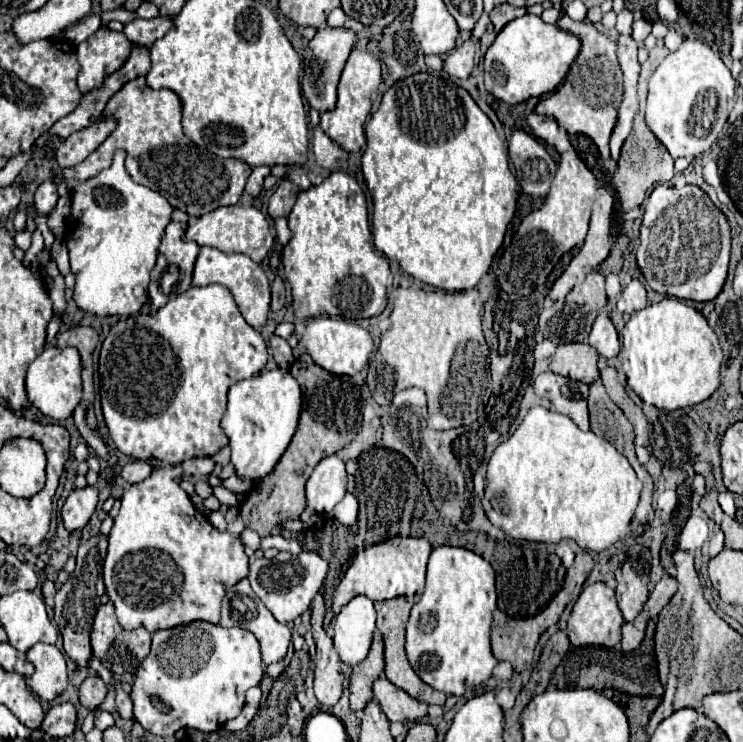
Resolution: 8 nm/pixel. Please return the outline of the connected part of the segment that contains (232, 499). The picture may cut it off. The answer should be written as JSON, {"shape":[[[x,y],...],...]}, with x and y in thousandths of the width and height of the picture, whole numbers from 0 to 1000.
{"shape":[[[289,658],[289,663],[287,663],[292,671],[295,671],[295,677],[300,679],[300,682],[306,682],[306,685],[316,685],[319,682],[319,668],[314,666],[314,663],[308,663],[308,660],[303,660],[303,658]]]}

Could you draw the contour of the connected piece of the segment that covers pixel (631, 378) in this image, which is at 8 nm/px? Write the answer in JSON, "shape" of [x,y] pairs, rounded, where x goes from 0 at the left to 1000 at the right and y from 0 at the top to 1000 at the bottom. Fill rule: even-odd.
{"shape":[[[892,402],[855,420],[838,447],[836,488],[844,518],[855,531],[882,550],[911,553],[952,539],[968,520],[973,474],[965,450],[954,442],[949,426],[911,402]]]}

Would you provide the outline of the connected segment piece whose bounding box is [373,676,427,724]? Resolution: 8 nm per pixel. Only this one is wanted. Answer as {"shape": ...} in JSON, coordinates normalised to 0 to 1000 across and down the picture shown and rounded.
{"shape":[[[518,911],[505,916],[502,935],[526,973],[561,973],[575,962],[575,949],[559,943],[545,930],[526,922]]]}

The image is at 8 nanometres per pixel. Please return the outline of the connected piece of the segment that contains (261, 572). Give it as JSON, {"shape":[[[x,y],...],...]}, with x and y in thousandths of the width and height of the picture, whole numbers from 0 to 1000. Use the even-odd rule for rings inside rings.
{"shape":[[[376,744],[370,752],[346,752],[335,763],[335,784],[341,798],[349,803],[349,809],[365,822],[365,827],[373,833],[378,841],[392,841],[400,830],[405,830],[421,803],[429,798],[435,779],[440,774],[440,757],[424,747],[424,744],[402,744],[402,747],[389,747],[389,744]]]}

